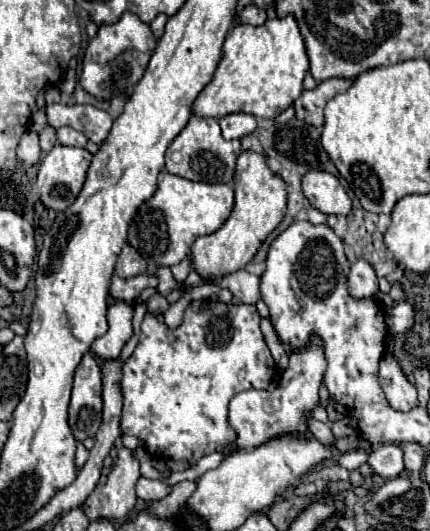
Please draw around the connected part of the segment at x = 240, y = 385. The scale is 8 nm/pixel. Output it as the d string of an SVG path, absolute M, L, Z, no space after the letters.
M191 301L185 309L183 323L177 329L169 329L161 317L153 313L145 313L145 319L141 323L141 341L131 353L131 357L123 365L123 379L121 379L121 393L123 393L123 417L121 417L121 429L127 435L133 435L145 443L145 449L151 457L161 457L161 459L175 459L175 461L185 461L187 465L195 465L201 457L211 455L215 451L223 451L227 445L233 445L237 435L233 427L229 425L229 401L247 389L267 389L269 383L273 381L275 375L275 361L263 341L263 335L259 331L259 313L255 311L255 305L227 305L221 301L209 301L203 305L203 301Z

